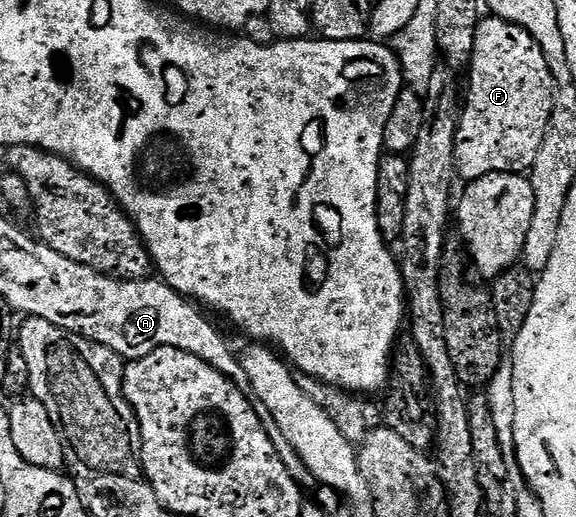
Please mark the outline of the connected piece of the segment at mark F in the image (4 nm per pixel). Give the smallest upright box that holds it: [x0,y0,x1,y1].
[455,17,555,181]

